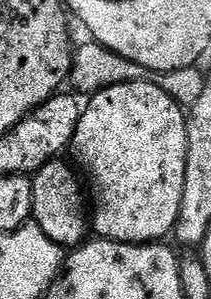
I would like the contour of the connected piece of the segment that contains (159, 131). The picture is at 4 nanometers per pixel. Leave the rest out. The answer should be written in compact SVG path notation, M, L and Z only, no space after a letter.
M146 78L131 83L115 84L92 94L87 100L87 108L81 117L81 125L77 125L73 151L83 158L89 174L95 178L99 186L99 208L94 208L95 223L93 219L94 234L100 239L120 239L122 243L153 243L166 240L172 234L179 220L185 197L185 179L187 177L187 154L189 153L189 137L187 136L187 115L181 104L165 90L158 82L149 83Z

